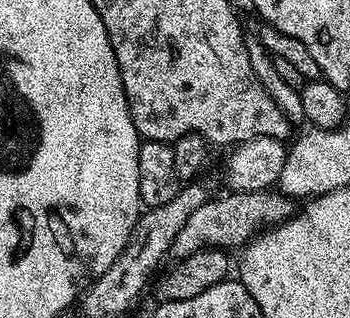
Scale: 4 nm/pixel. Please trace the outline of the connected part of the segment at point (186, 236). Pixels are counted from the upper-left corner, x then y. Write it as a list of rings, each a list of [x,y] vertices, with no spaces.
[[[268,190],[266,192],[232,192],[228,191],[227,196],[208,198],[193,214],[189,214],[189,219],[185,221],[185,226],[173,238],[173,246],[169,253],[172,261],[178,262],[186,260],[188,256],[196,256],[198,252],[203,252],[207,248],[218,248],[220,250],[242,249],[248,242],[255,239],[261,232],[274,228],[275,225],[288,220],[297,211],[297,204],[292,197],[284,196],[278,190]]]

